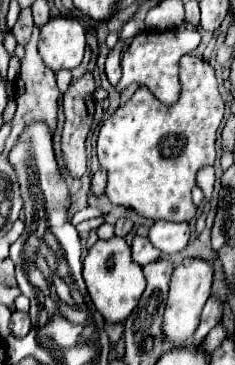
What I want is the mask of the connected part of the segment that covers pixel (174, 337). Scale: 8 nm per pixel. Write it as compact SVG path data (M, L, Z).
M189 258L183 260L173 276L171 276L171 284L169 284L169 298L167 298L167 306L165 306L165 314L163 314L163 336L167 338L167 342L173 348L187 348L189 340L199 324L201 318L201 310L211 294L211 284L213 284L213 266L207 264L205 260L199 258Z

